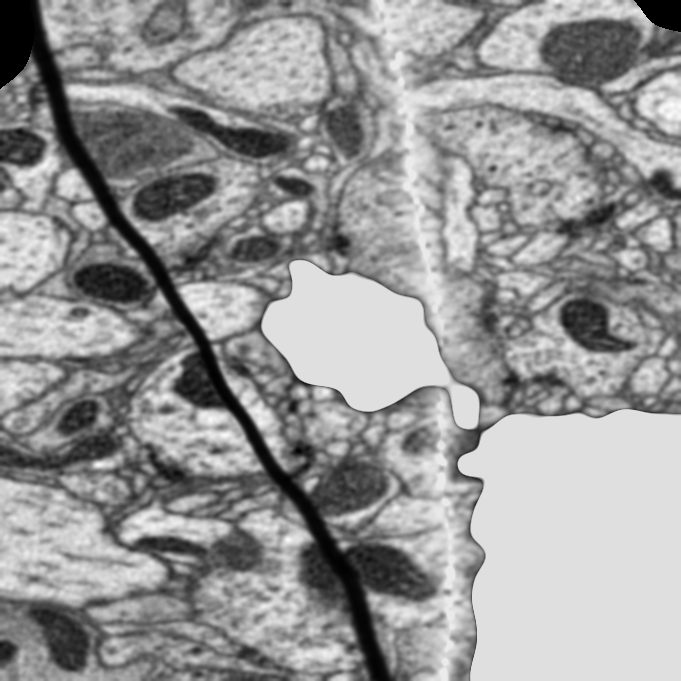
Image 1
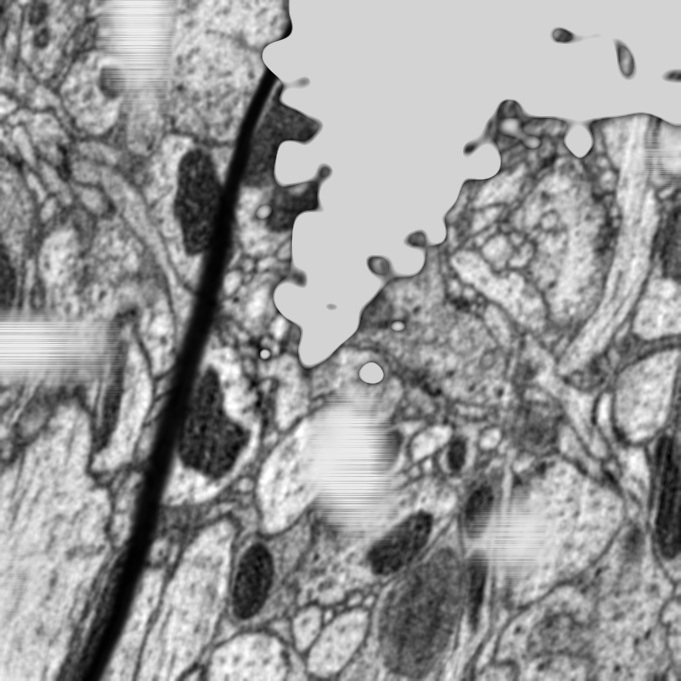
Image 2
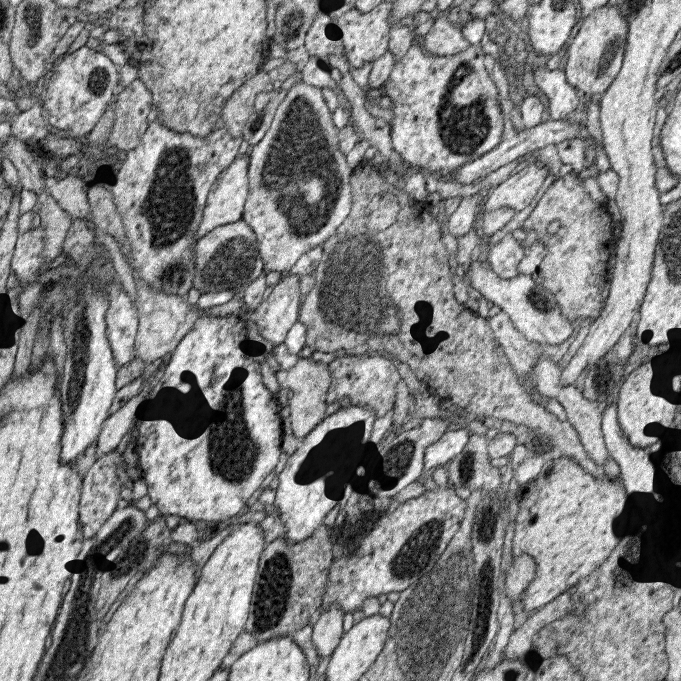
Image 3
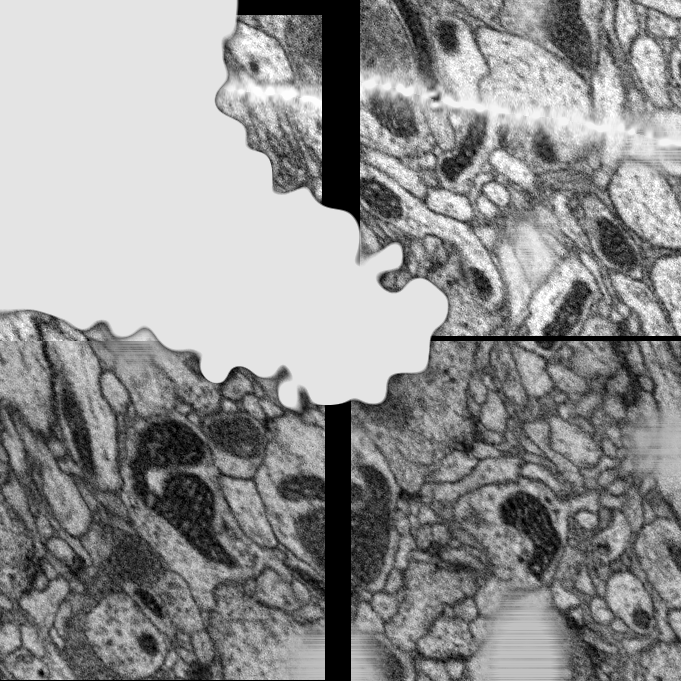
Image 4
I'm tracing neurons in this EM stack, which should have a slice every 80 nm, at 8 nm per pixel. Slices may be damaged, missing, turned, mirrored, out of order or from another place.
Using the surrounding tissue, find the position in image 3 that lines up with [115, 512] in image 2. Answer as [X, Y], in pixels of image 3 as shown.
[86, 502]

